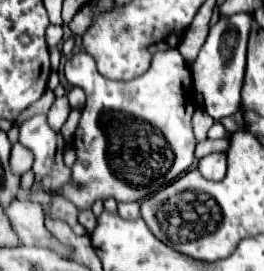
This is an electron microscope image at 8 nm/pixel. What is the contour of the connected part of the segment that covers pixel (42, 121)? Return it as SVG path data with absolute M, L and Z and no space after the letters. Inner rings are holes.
M35 115L21 125L19 143L35 153L33 173L37 189L49 189L49 193L59 195L71 173L63 163L63 137L47 125L45 115Z

